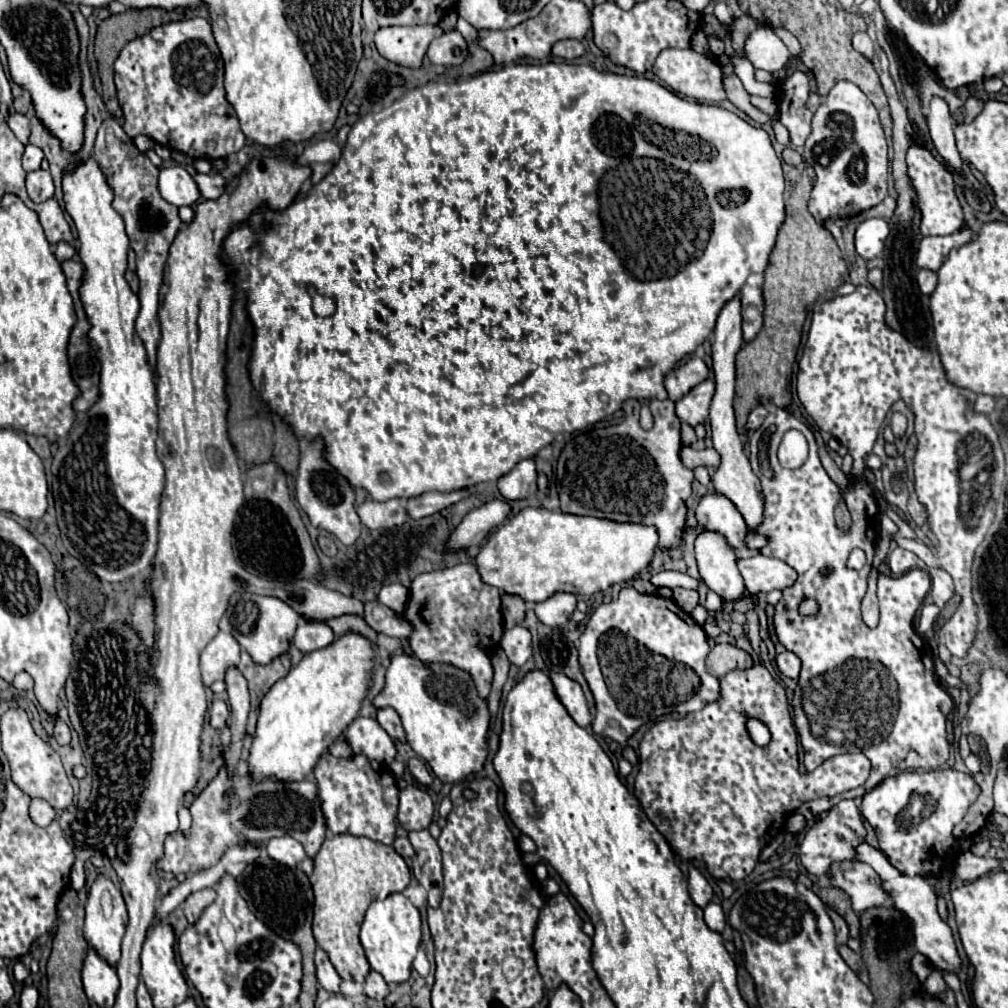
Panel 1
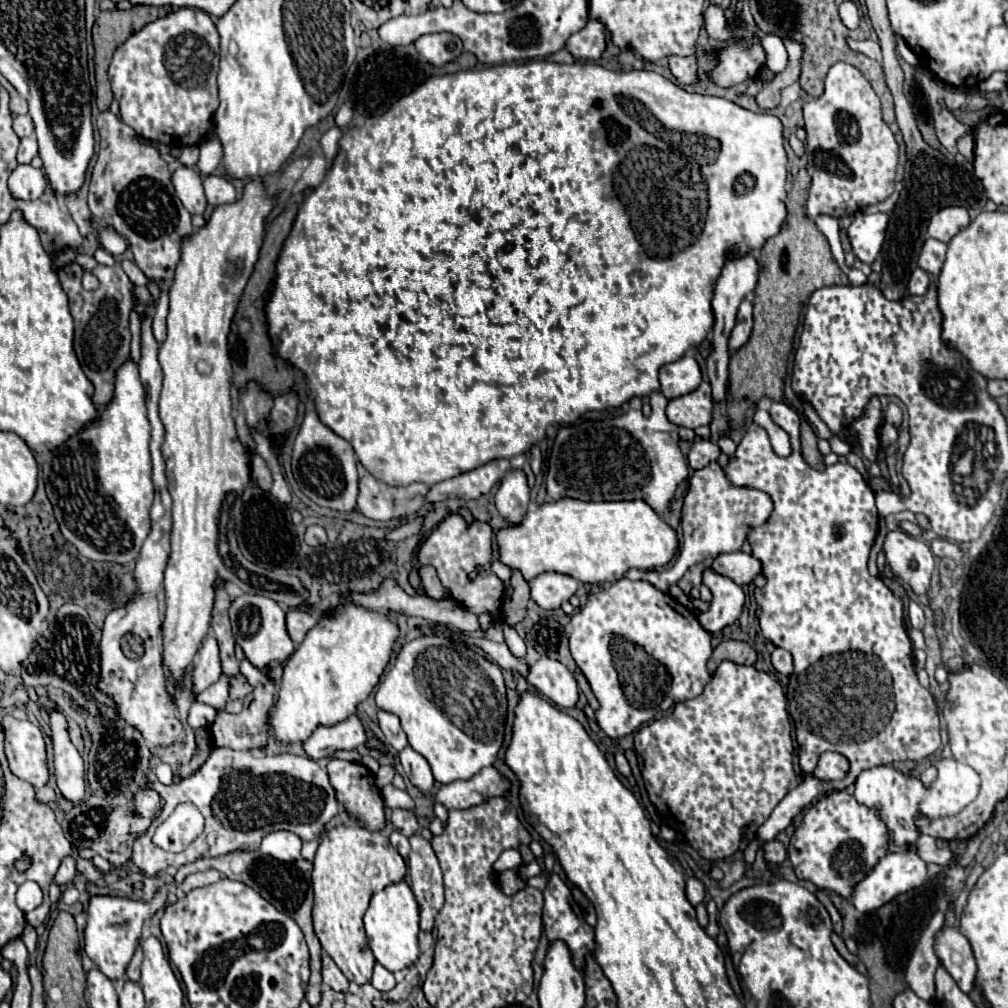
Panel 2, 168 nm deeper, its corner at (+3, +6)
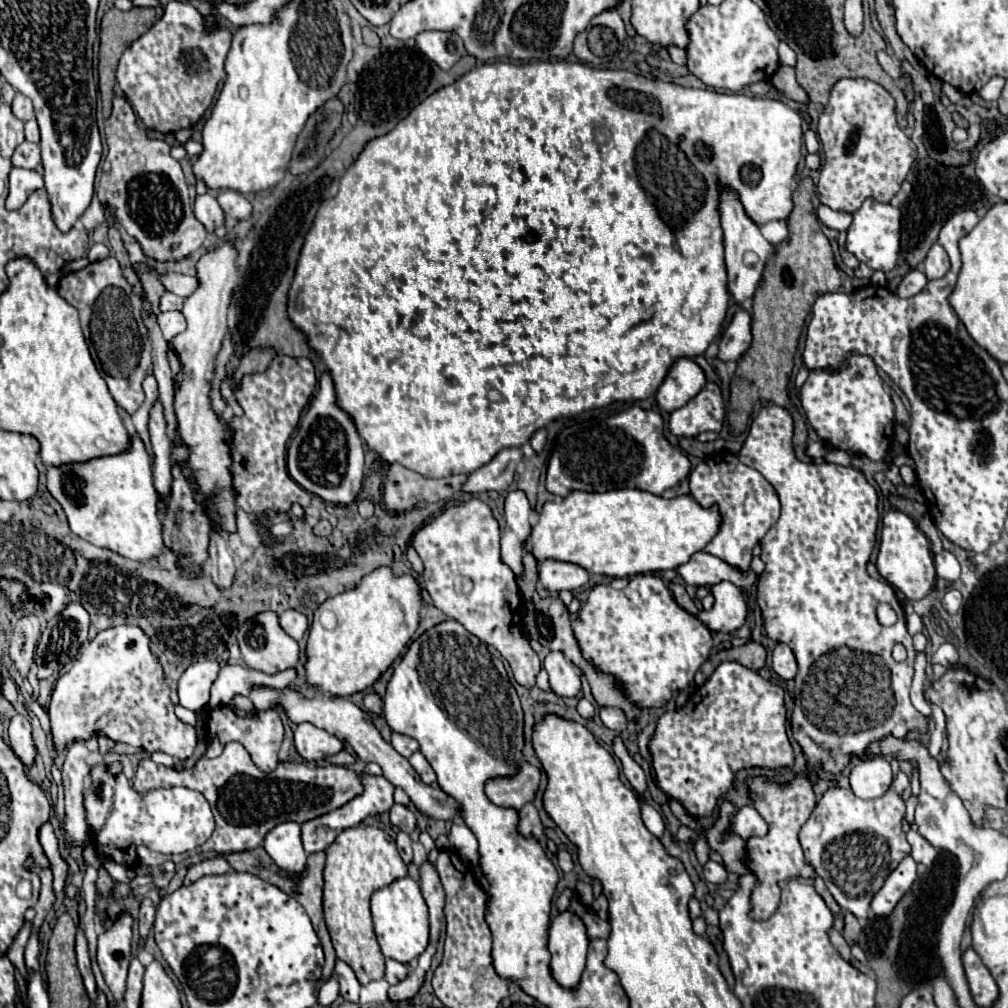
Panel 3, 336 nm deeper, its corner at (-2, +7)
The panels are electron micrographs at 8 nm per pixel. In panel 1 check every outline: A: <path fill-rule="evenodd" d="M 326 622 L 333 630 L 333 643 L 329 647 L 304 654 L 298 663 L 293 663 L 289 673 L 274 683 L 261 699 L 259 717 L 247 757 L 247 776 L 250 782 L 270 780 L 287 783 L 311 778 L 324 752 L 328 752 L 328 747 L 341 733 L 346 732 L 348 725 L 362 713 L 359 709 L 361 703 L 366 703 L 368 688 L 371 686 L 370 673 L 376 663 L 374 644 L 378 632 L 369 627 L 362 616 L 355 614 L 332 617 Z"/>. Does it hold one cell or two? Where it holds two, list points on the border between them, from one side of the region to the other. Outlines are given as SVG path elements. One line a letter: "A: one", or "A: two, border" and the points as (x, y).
A: two, border (334, 638), (342, 636), (347, 632), (355, 632), (365, 636), (373, 644)

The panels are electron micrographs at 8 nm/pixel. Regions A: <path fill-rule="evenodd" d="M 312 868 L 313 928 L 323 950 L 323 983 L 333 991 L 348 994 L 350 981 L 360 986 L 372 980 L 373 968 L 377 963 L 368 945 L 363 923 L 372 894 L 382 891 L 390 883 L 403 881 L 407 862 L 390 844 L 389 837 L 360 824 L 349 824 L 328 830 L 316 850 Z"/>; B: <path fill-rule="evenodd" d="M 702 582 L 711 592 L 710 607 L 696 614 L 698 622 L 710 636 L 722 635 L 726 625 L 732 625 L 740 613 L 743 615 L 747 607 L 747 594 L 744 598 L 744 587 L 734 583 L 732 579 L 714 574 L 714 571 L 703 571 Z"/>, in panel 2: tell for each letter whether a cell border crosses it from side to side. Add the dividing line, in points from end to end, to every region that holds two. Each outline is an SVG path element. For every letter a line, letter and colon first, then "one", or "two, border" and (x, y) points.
A: two, border (323, 952), (333, 960), (348, 982)
B: one

